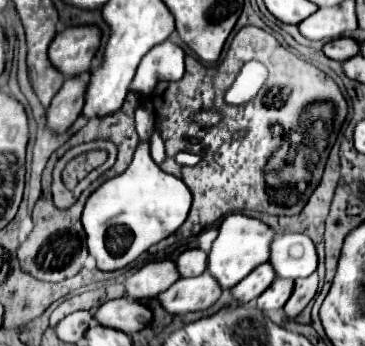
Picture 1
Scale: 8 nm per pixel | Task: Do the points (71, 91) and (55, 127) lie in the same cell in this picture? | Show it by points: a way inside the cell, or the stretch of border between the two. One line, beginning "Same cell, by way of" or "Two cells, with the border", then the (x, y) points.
Same cell, by way of (64, 109)

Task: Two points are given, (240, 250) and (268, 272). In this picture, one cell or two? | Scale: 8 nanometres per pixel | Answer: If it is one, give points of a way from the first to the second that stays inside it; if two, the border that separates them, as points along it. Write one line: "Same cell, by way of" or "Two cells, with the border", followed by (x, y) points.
Two cells, with the border (227, 294), (232, 287), (241, 283), (242, 279), (245, 279), (258, 265), (269, 262)

